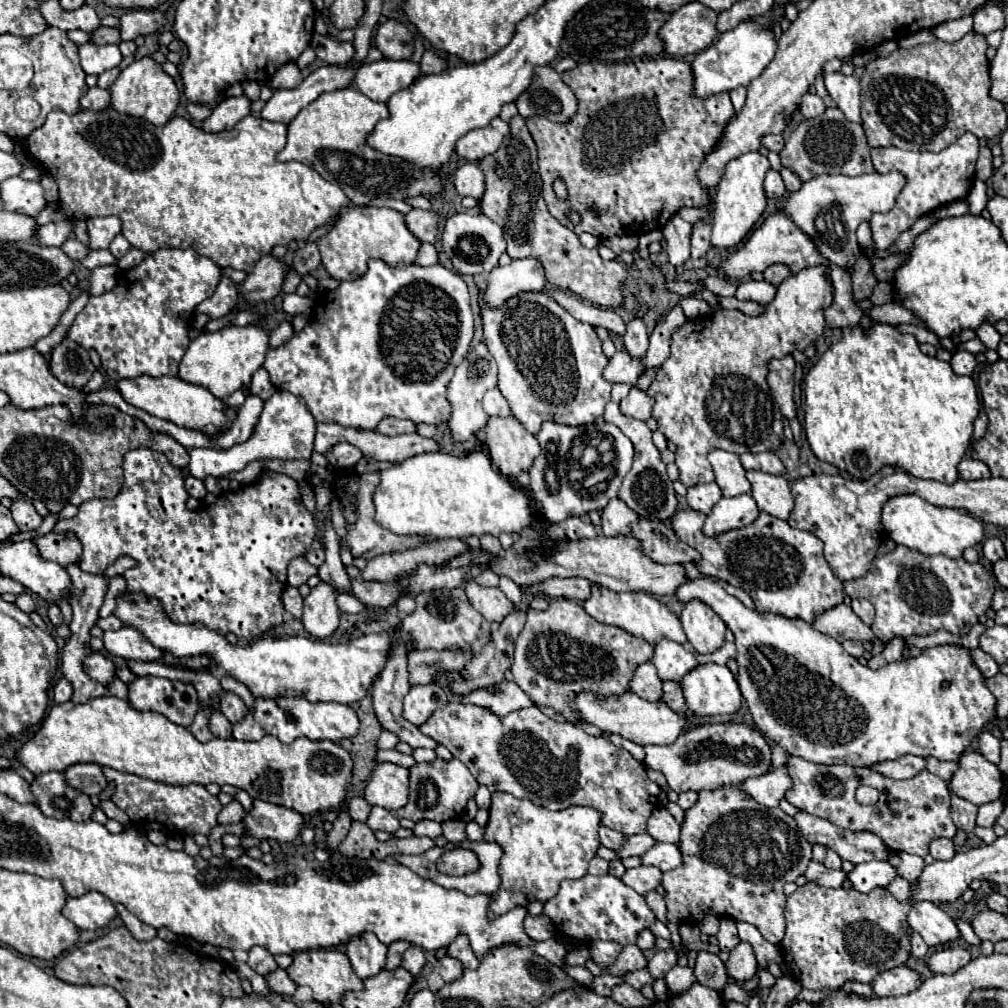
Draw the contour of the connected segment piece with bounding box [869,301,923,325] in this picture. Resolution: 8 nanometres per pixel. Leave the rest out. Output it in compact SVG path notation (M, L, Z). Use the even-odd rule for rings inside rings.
M889 301L881 307L873 307L869 309L869 315L875 319L875 321L881 321L881 323L889 323L889 325L897 325L897 323L917 323L917 325L923 325L915 315L911 315L909 309L905 309L901 303L895 303L895 301Z

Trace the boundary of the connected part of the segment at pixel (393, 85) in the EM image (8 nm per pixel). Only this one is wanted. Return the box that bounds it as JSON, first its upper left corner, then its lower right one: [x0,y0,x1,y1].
[353,59,417,101]

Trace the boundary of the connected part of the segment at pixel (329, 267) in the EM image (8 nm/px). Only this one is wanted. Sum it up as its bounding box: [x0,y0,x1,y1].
[317,207,419,281]

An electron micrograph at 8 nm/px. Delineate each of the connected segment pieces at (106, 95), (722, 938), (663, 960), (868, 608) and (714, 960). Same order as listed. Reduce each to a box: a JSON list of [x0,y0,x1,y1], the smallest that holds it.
[[81,87,111,111],[717,919,739,949],[647,949,677,979],[853,599,875,625],[693,951,727,991]]

